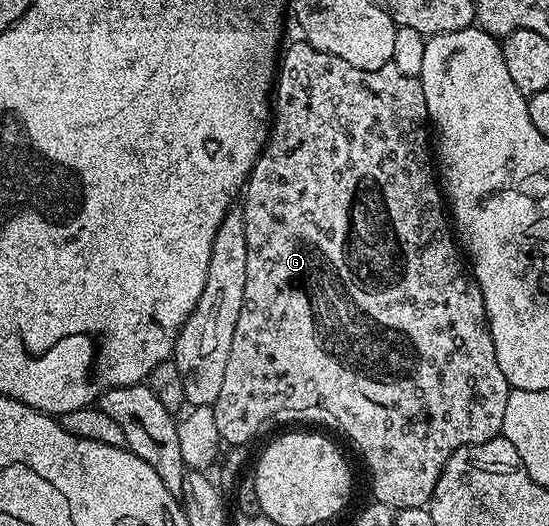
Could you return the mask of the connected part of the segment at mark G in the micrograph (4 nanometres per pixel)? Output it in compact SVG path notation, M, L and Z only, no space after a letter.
M298 40L291 47L282 51L277 63L277 77L273 87L273 117L269 122L267 141L263 144L263 150L259 158L253 164L251 176L247 179L247 185L241 194L241 209L245 220L245 300L241 304L241 316L237 316L237 328L233 328L233 348L229 352L229 364L225 364L225 384L221 399L221 438L228 447L247 446L250 438L262 428L266 422L274 418L296 418L299 422L312 422L312 427L326 428L328 431L340 430L349 441L355 445L357 453L363 457L367 465L367 474L371 477L371 498L374 501L392 506L393 508L423 508L428 505L437 488L437 480L453 452L457 452L463 446L476 446L485 444L490 438L500 437L505 420L505 400L511 395L511 385L505 380L505 372L501 372L501 364L497 364L497 352L493 348L493 336L487 327L487 313L481 296L481 288L475 283L475 279L457 245L457 239L453 233L452 223L449 221L448 211L445 209L445 199L440 183L437 181L437 166L433 161L433 146L429 141L429 119L427 105L425 104L425 92L418 77L414 73L406 74L398 70L395 64L379 68L377 71L361 71L355 68L339 56L330 55L329 52L318 51L304 40Z

